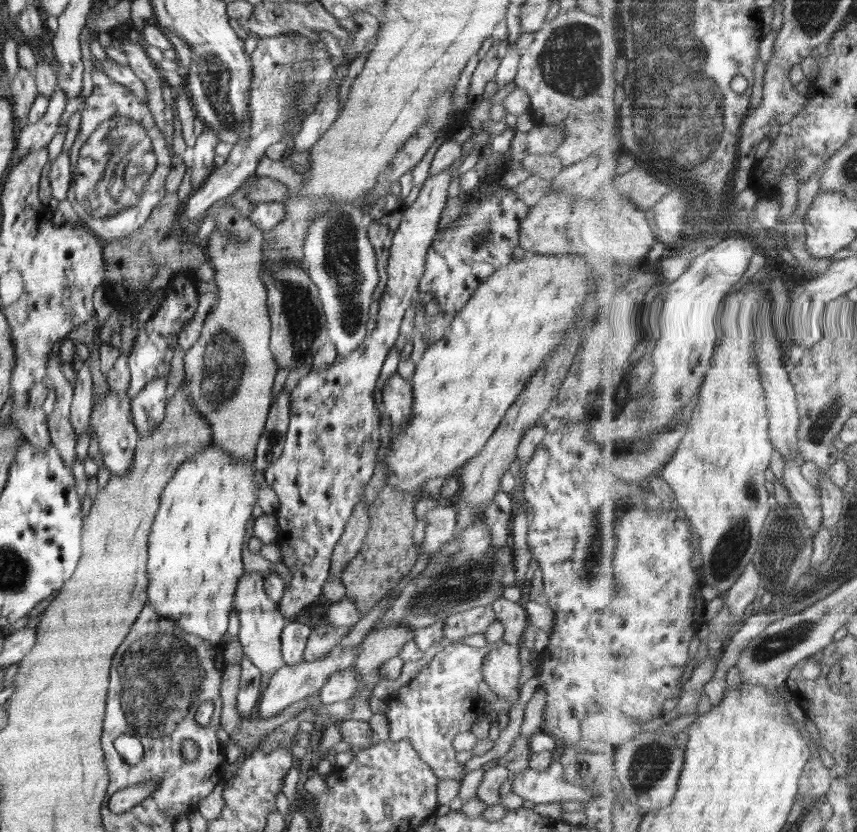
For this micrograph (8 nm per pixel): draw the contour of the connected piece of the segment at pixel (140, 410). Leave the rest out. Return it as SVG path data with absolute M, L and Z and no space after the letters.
M167 378L150 380L139 394L131 399L131 413L138 436L150 435L164 420L168 398Z

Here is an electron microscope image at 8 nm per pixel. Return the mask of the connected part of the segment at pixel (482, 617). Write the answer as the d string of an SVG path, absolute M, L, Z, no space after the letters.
M490 605L468 609L449 616L442 622L444 636L453 640L460 640L473 634L485 634L495 619L496 614L494 614L494 610Z

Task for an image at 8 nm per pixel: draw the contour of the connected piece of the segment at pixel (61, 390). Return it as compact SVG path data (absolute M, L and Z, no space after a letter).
M51 353L48 358L46 379L54 383L56 399L50 418L47 419L48 430L52 443L67 465L72 470L74 461L77 460L75 452L77 446L77 434L70 422L71 402L73 399L73 387L66 381L61 370L61 361Z

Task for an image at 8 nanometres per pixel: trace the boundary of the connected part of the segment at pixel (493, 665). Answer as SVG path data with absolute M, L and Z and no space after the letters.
M504 643L499 648L490 649L486 653L484 665L482 665L482 676L486 684L497 694L498 698L515 702L519 699L519 677L522 670L520 656L518 655L520 645Z

